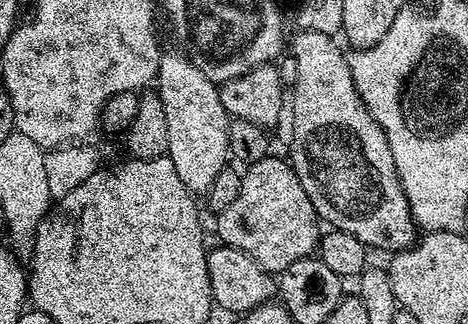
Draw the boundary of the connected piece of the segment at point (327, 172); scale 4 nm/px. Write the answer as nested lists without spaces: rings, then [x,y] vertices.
[[[298,30],[295,33],[294,41],[288,44],[288,48],[294,51],[295,76],[288,159],[300,178],[300,186],[304,186],[304,194],[308,194],[323,225],[333,230],[344,230],[344,234],[353,234],[366,244],[367,249],[379,248],[385,254],[403,252],[419,239],[420,229],[412,218],[408,198],[400,186],[386,132],[376,118],[372,118],[356,90],[347,55],[342,54],[343,45],[338,45],[334,36],[316,34],[316,30]]]

